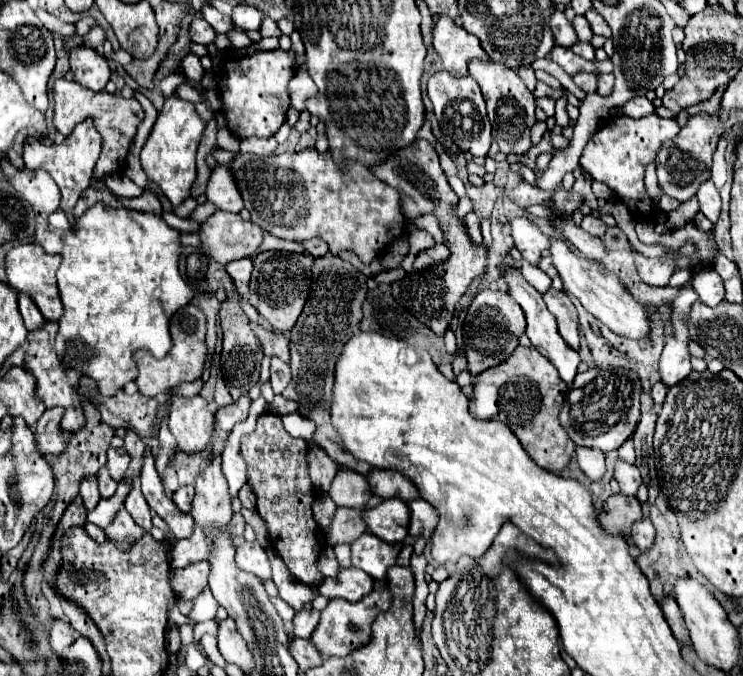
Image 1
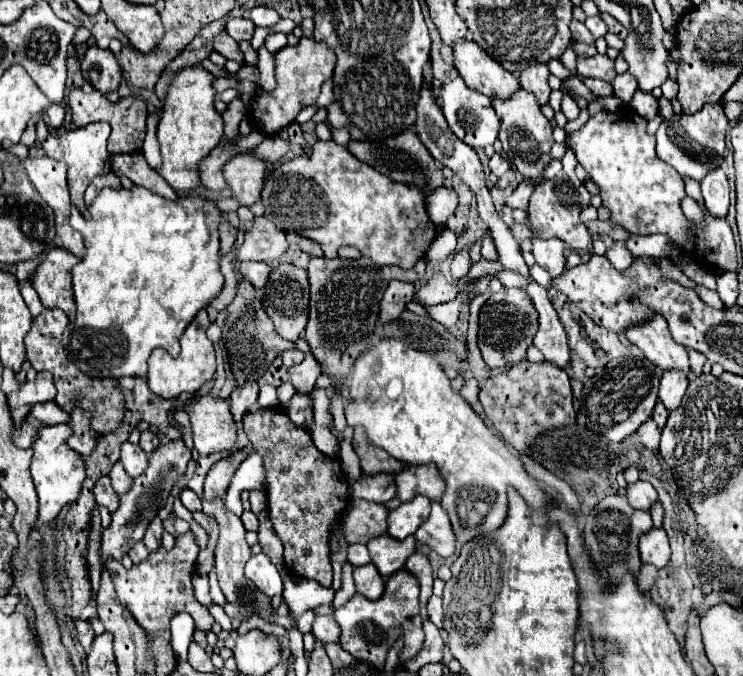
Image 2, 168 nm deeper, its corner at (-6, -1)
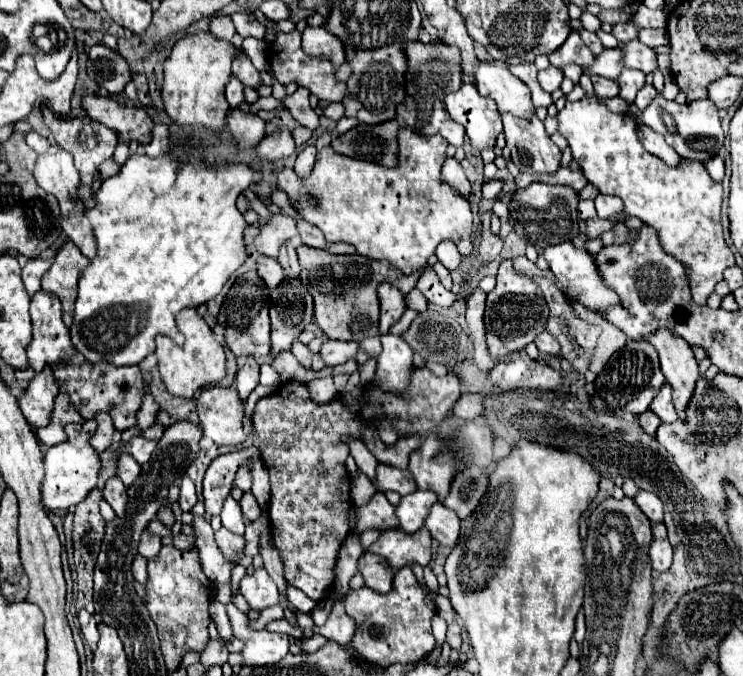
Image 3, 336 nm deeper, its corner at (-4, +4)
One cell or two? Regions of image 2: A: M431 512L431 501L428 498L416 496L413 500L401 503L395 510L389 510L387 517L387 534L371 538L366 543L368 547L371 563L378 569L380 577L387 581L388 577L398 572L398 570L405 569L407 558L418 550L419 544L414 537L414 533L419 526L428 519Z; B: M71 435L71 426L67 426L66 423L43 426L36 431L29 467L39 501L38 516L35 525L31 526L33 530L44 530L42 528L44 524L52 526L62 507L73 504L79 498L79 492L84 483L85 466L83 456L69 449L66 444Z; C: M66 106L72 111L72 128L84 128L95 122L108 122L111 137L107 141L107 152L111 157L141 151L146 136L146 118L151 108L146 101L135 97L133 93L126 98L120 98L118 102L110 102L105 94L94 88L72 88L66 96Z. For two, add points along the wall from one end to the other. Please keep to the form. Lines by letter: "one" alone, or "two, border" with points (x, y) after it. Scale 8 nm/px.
A: two, border (386, 534), (397, 539), (403, 539), (407, 535), (412, 535)
B: one
C: one

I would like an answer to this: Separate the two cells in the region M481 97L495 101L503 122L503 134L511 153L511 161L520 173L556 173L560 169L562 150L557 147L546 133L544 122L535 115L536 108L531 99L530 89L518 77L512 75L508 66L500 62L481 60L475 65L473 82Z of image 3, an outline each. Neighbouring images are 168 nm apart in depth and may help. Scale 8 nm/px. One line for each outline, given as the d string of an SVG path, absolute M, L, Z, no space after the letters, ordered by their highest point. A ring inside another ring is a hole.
M484 60L477 62L473 83L481 97L495 101L499 114L510 113L527 120L535 114L529 87L512 75L504 64Z
M504 113L501 119L511 161L520 173L551 174L560 169L562 150L550 139L537 115L527 120Z

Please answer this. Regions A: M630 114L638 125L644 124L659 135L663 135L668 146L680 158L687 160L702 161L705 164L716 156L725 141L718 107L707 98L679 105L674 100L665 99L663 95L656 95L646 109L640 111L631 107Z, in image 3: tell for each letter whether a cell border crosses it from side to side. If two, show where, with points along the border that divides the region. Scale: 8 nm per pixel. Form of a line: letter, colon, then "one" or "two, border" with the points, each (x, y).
A: one

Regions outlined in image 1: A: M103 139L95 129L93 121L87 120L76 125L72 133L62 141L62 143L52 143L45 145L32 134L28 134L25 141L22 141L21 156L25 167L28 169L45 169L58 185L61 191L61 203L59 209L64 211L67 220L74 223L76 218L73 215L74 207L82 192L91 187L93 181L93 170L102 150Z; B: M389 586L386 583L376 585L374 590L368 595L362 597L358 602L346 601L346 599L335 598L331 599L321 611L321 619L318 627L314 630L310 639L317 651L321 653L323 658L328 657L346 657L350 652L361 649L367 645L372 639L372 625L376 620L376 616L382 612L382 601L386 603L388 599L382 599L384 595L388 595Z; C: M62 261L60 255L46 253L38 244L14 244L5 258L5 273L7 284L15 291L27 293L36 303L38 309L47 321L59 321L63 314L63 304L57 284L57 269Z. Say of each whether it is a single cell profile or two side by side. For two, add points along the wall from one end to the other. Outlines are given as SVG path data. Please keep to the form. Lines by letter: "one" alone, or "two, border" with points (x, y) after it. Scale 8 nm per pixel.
A: one
B: one
C: one

